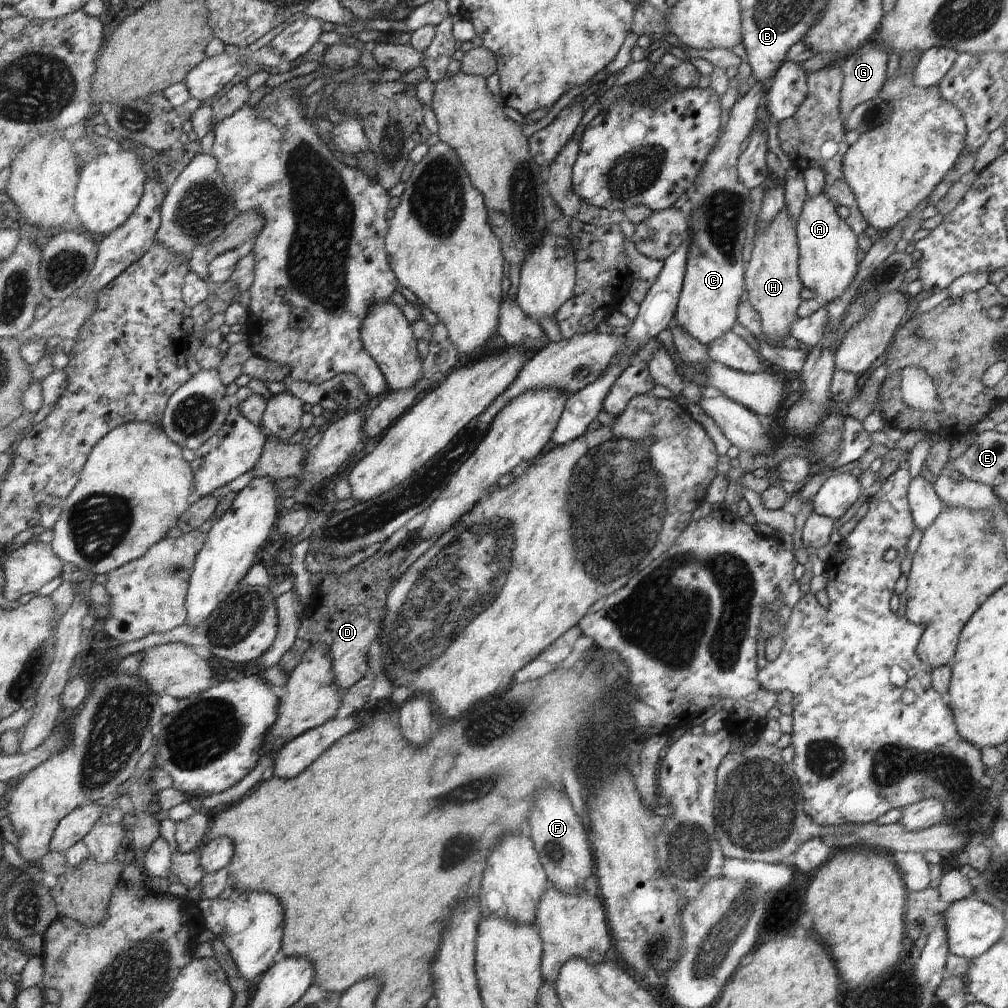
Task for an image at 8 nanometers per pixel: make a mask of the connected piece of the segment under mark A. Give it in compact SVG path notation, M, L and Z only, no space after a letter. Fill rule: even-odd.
M823 194L807 197L796 218L794 231L798 246L798 277L802 286L812 290L824 304L841 296L853 280L857 268L855 235L835 211L834 204Z

